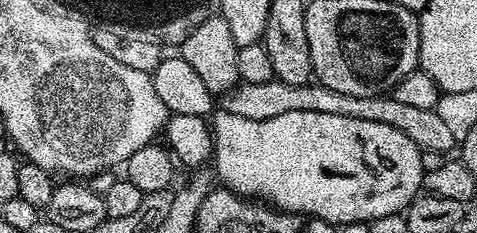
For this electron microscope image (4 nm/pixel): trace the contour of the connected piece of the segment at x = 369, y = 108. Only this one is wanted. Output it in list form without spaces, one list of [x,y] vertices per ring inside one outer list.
[[[273,78],[266,83],[239,83],[236,88],[223,97],[223,100],[223,111],[236,114],[238,117],[251,118],[254,121],[265,121],[266,118],[306,110],[314,113],[342,114],[343,117],[362,118],[363,121],[383,122],[402,131],[402,134],[406,134],[424,152],[446,154],[458,142],[435,109],[405,105],[386,94],[370,98],[355,98],[354,95],[338,94],[337,91],[332,91],[324,85],[314,82],[302,86],[290,86],[289,83],[283,83],[281,80]]]

